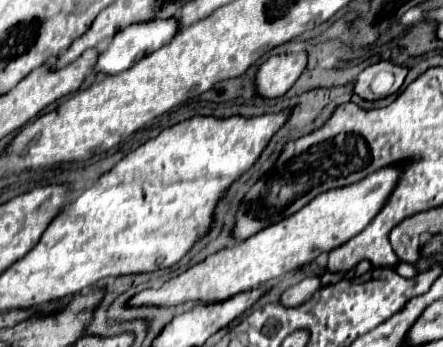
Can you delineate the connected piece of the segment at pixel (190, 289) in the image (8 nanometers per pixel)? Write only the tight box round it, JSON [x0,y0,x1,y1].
[130,163,402,305]

